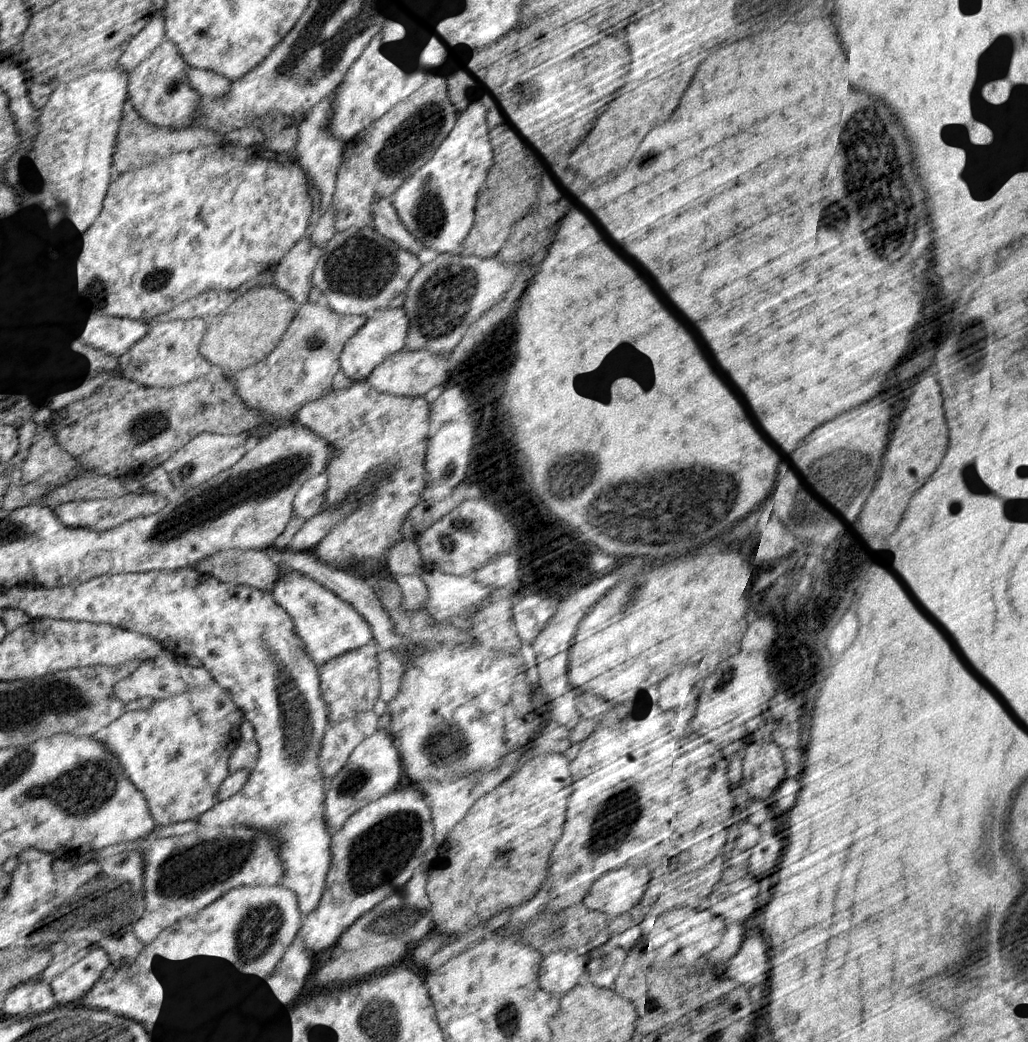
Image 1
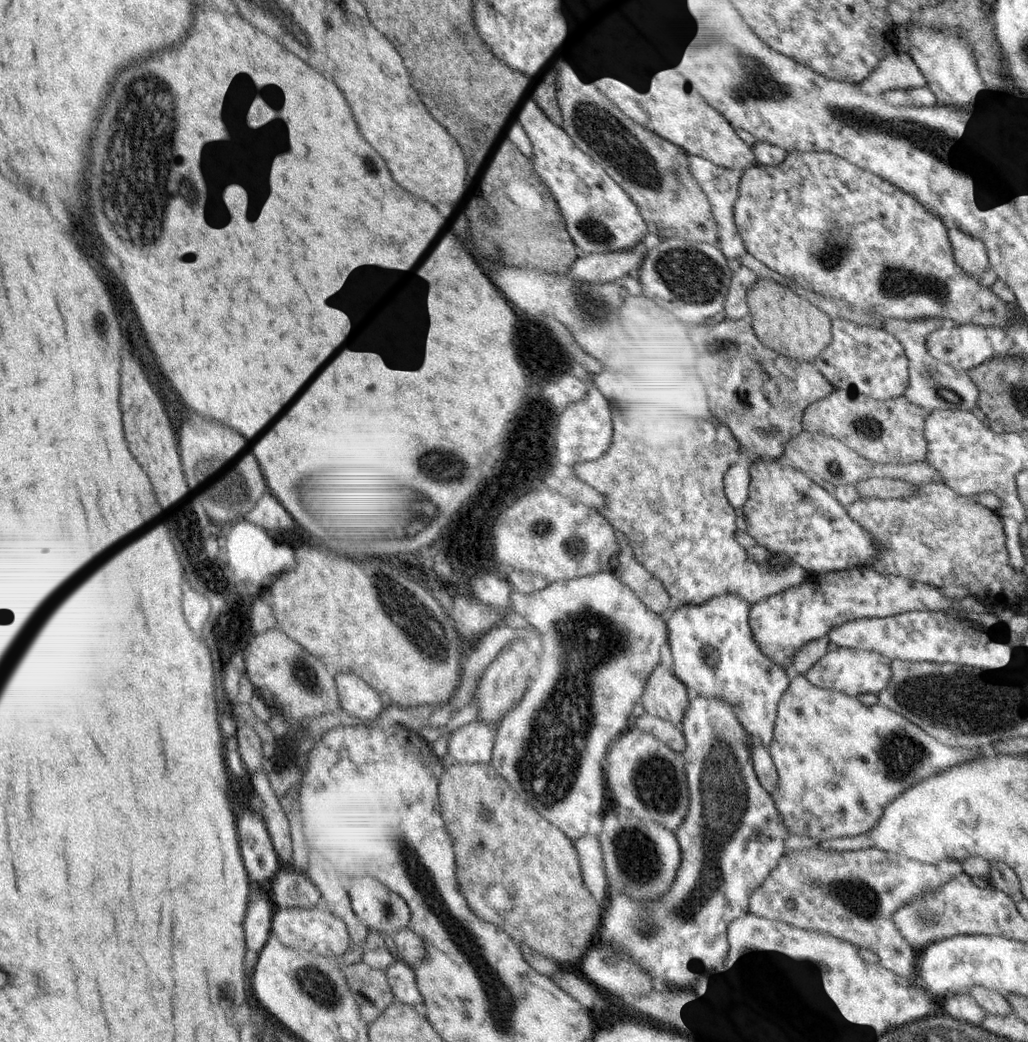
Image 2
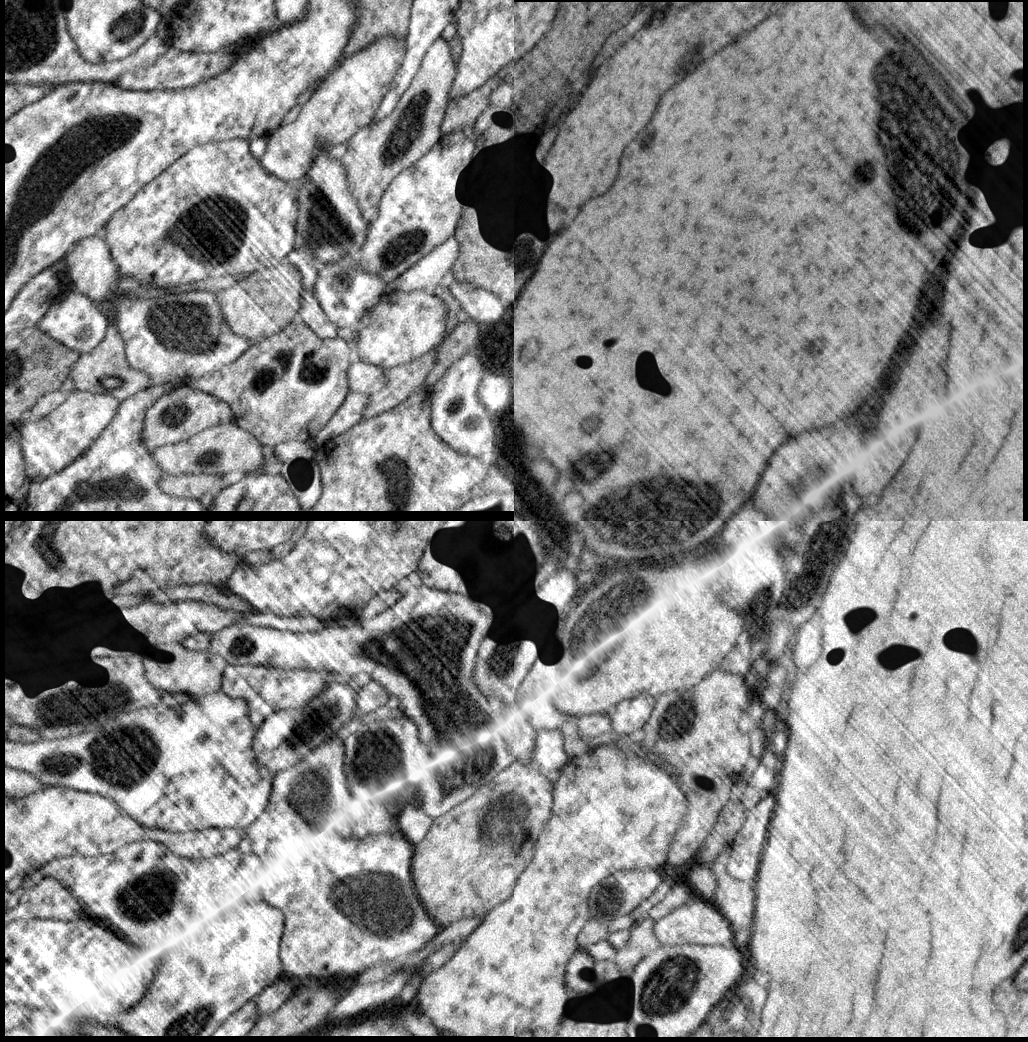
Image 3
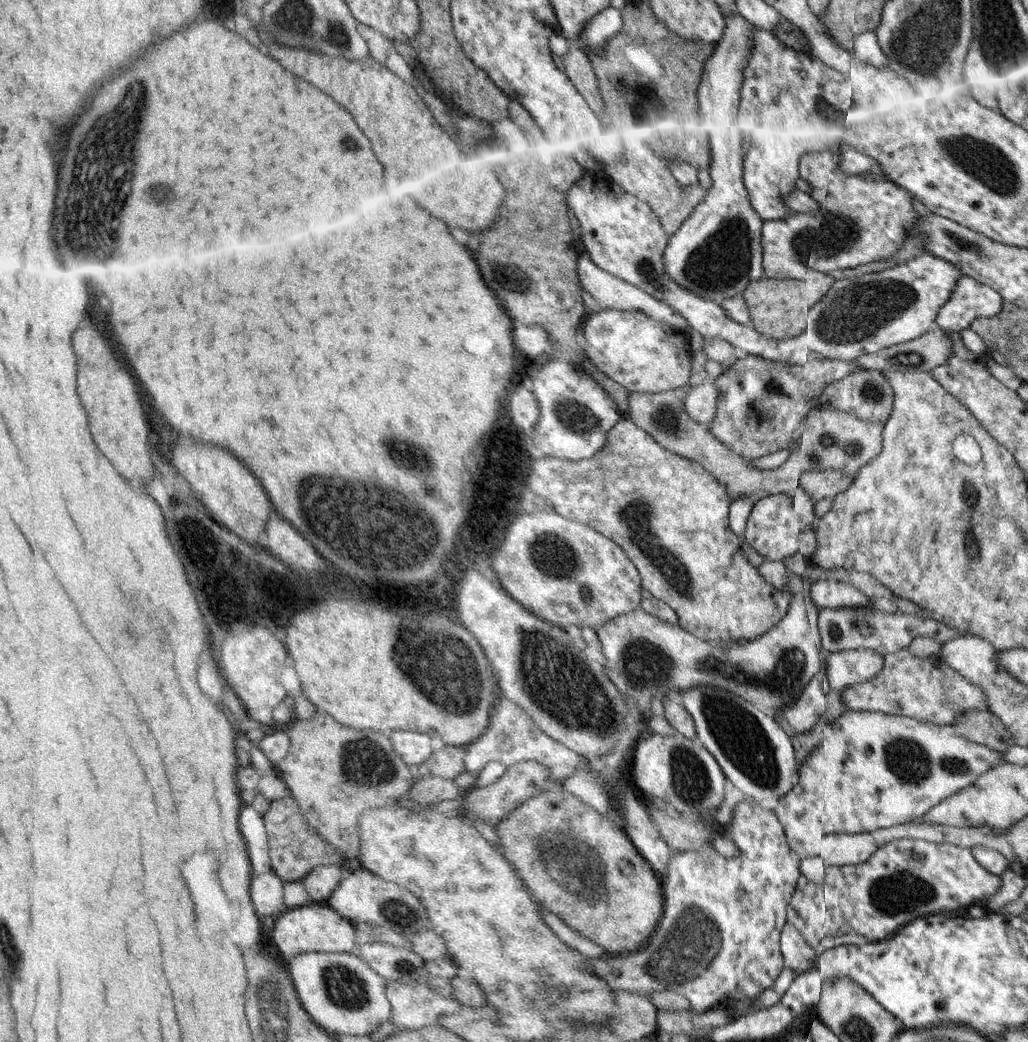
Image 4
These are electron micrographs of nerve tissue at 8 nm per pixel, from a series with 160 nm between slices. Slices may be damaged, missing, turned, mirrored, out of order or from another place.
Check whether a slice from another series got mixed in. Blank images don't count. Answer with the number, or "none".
none

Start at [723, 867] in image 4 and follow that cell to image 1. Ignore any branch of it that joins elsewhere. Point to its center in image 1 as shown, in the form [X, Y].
[246, 642]

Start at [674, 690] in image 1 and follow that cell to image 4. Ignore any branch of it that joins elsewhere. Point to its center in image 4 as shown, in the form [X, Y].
[415, 747]

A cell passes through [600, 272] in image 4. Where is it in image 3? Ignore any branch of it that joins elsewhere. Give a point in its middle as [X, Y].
[425, 274]

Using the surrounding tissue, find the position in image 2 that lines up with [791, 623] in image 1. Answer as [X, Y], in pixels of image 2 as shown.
[232, 594]

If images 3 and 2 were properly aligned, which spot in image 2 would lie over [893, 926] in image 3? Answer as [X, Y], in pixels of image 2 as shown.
[120, 930]

